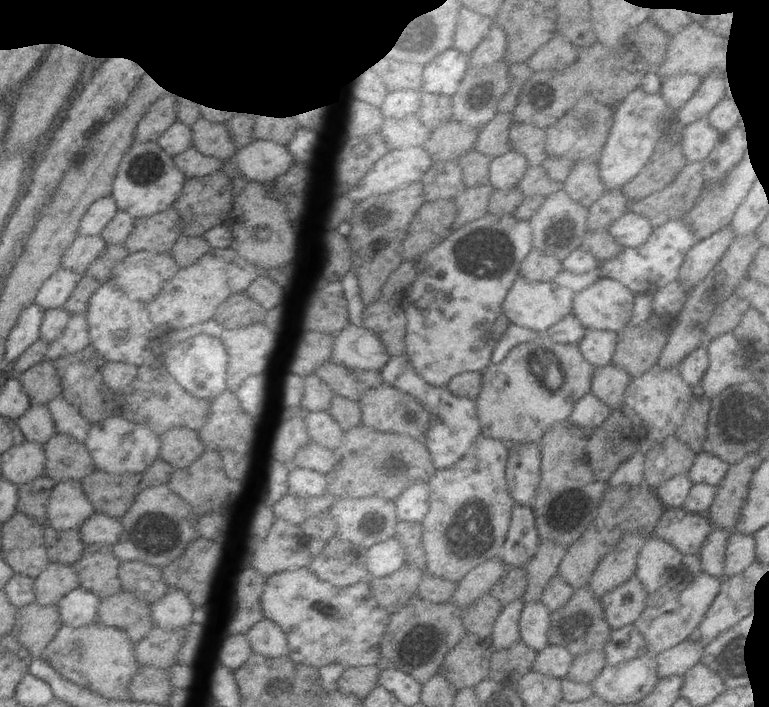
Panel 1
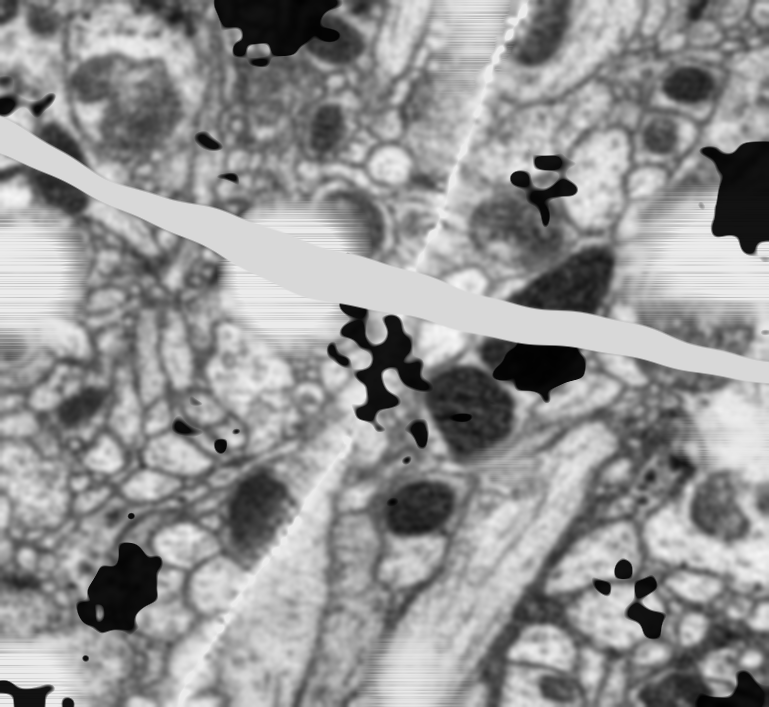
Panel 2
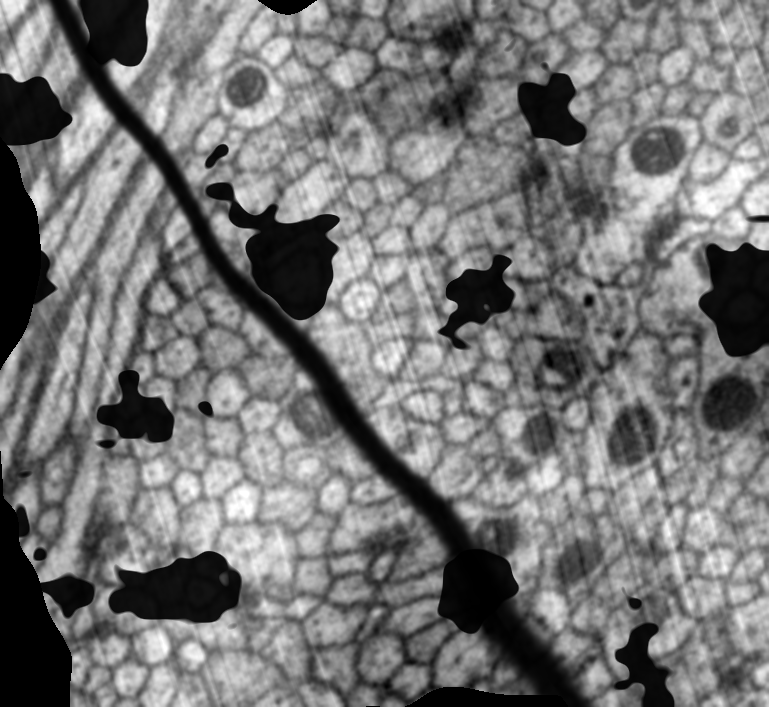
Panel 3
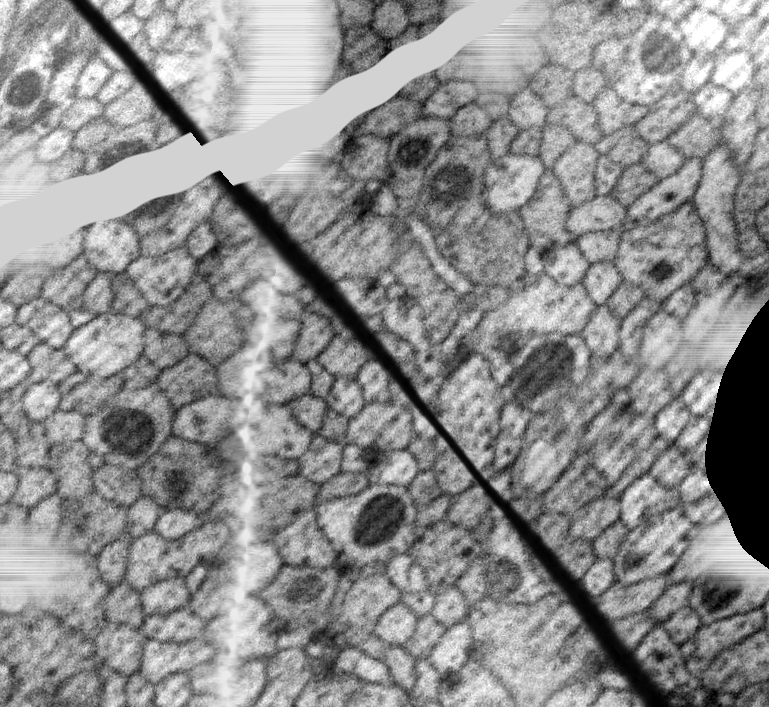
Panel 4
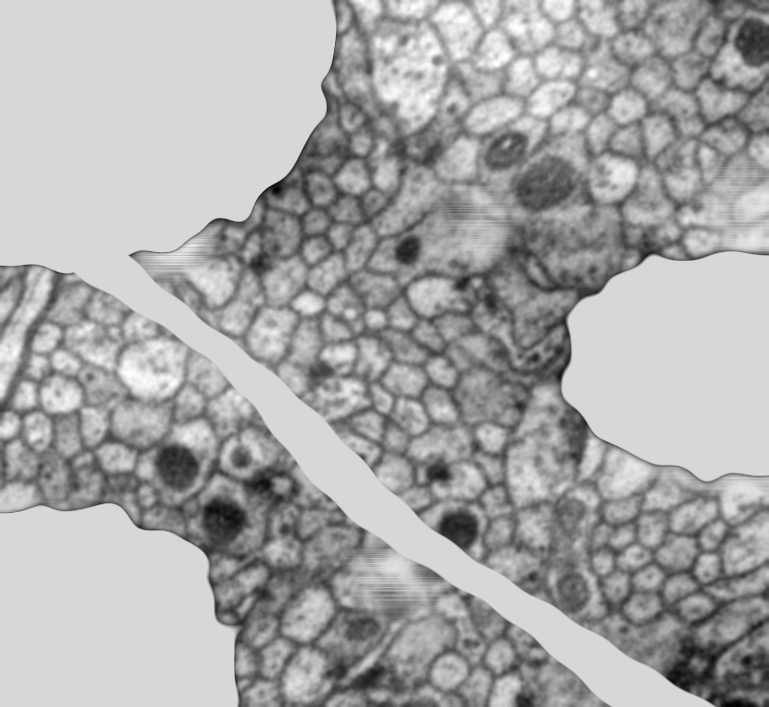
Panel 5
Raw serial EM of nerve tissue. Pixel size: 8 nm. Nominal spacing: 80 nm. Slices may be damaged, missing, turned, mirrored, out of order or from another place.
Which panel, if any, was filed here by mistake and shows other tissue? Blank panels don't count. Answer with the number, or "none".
2

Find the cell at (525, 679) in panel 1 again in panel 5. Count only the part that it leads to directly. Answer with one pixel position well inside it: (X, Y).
(640, 608)

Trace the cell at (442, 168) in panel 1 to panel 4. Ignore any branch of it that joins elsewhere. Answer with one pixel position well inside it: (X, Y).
(470, 121)

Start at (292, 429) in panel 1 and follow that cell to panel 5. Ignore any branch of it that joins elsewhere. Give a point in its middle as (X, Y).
(402, 380)

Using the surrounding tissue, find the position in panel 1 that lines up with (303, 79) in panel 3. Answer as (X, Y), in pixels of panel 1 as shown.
(204, 168)

